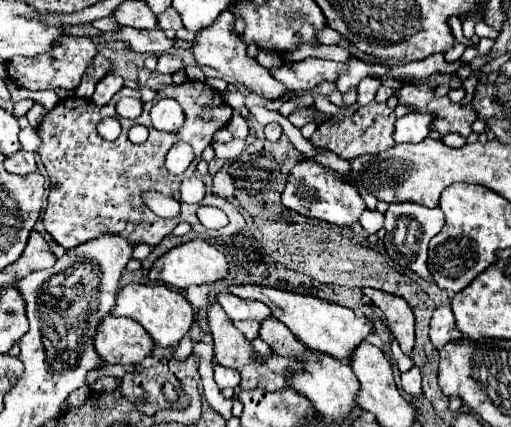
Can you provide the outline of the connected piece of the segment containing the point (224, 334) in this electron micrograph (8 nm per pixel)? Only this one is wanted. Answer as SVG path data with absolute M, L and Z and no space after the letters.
M218 302L210 304L208 310L206 310L206 320L210 324L210 332L212 332L212 338L214 338L214 356L216 356L216 362L220 366L228 366L228 368L234 368L242 374L242 390L254 390L254 388L262 388L262 390L268 390L268 392L276 392L276 390L282 390L286 388L286 380L284 380L284 374L290 370L292 366L292 360L290 358L284 358L284 356L278 356L278 354L270 354L270 356L260 356L250 340L244 338L244 334L234 328L232 320L226 316L226 312L222 310L222 306Z

